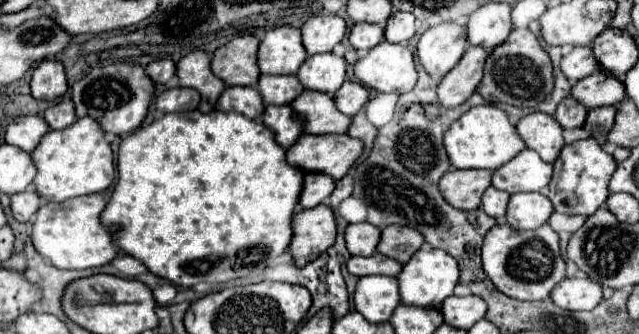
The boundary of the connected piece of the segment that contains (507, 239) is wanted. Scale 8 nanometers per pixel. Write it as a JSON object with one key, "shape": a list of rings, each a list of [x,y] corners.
{"shape":[[[493,226],[483,240],[483,270],[497,290],[517,300],[543,300],[551,288],[565,278],[565,262],[559,254],[559,236],[551,226],[517,232],[511,226]]]}

